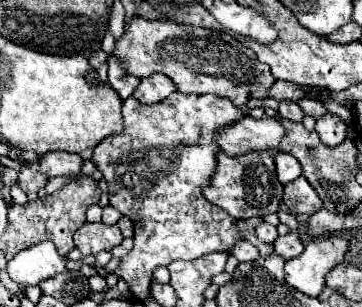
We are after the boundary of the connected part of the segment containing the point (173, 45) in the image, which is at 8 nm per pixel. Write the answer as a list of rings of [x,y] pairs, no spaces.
[[[133,16],[125,24],[125,34],[115,42],[113,56],[121,60],[123,70],[137,78],[161,72],[171,78],[177,84],[177,90],[183,94],[211,92],[229,96],[239,108],[251,98],[267,98],[267,90],[275,82],[269,66],[261,64],[251,48],[243,46],[227,32],[185,26],[169,20],[149,22]]]

